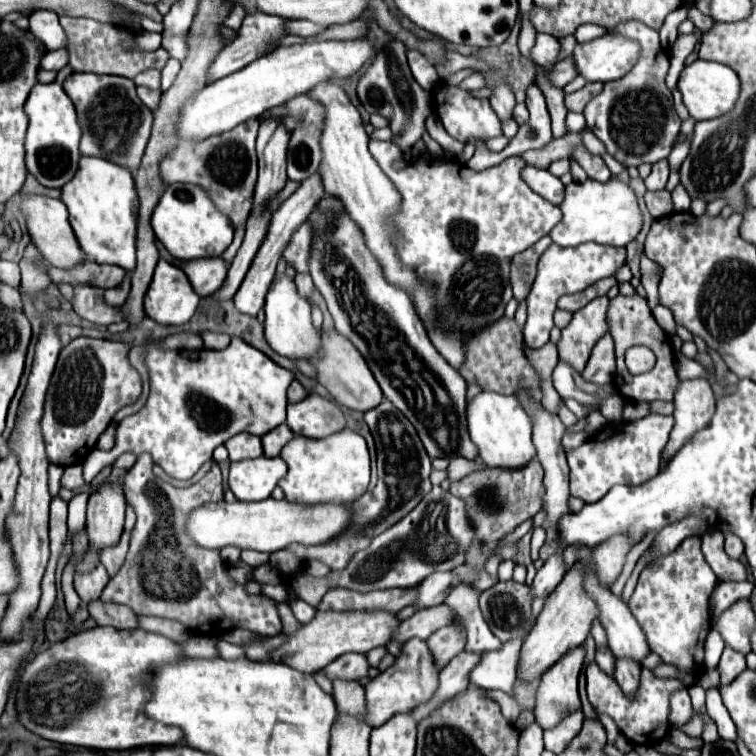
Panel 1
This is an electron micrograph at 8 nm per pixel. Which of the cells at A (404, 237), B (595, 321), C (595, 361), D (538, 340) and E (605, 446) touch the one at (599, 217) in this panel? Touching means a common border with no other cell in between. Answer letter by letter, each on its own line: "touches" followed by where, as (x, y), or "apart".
A: touches (558, 221)
B: apart
C: apart
D: touches (587, 242)
E: apart

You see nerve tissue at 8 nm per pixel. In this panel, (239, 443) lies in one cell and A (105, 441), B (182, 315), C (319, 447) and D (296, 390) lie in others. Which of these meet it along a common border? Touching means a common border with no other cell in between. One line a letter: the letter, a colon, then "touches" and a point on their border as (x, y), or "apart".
A: apart
B: apart
C: apart
D: apart

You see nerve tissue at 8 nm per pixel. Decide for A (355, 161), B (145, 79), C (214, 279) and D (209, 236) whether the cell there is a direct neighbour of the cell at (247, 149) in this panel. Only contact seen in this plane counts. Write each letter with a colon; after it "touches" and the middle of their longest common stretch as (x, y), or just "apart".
A: apart
B: apart
C: touches (223, 260)
D: touches (214, 206)

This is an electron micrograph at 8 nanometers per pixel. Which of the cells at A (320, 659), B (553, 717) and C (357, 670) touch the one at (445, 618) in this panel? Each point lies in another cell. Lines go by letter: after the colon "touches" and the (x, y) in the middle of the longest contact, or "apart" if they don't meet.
A: touches (396, 630)
B: apart
C: apart

